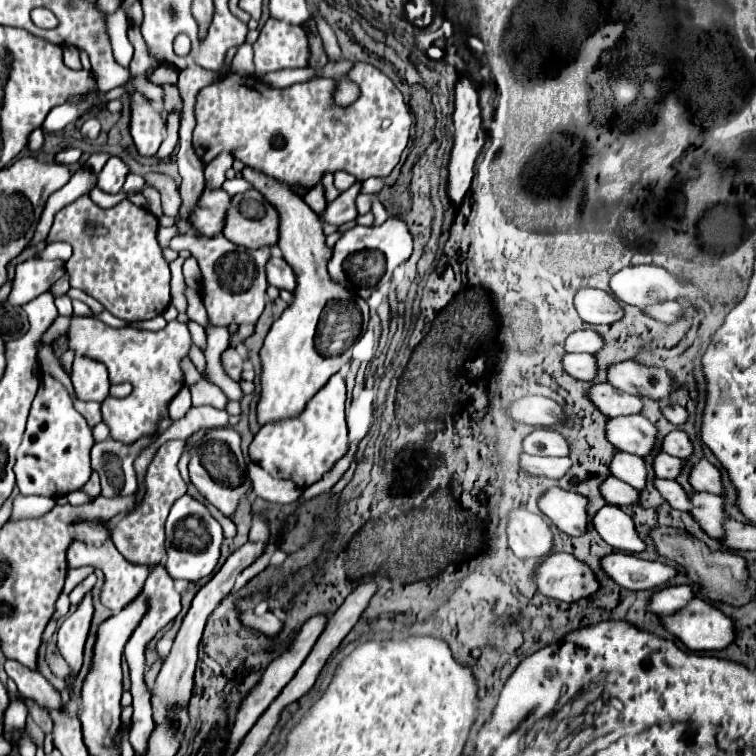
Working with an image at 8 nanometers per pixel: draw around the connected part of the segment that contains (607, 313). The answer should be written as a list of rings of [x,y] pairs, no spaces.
[[[579,288],[575,298],[573,298],[575,310],[587,324],[611,324],[621,316],[621,308],[617,300],[597,288]]]

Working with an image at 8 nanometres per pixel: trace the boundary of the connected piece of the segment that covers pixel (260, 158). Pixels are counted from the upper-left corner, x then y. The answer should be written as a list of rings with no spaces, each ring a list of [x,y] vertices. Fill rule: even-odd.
[[[353,62],[347,78],[359,86],[359,98],[349,106],[339,106],[335,102],[337,80],[309,80],[277,90],[269,88],[255,76],[243,78],[229,72],[197,94],[197,126],[193,130],[193,148],[205,164],[207,160],[213,160],[217,152],[231,150],[233,156],[245,166],[253,166],[263,174],[277,178],[279,182],[301,188],[313,188],[325,174],[335,174],[337,170],[353,174],[359,182],[371,176],[385,178],[397,166],[403,148],[409,144],[409,128],[413,122],[411,112],[403,102],[403,94],[397,90],[397,86],[375,66]],[[277,136],[285,140],[283,148],[275,148],[273,140]]]

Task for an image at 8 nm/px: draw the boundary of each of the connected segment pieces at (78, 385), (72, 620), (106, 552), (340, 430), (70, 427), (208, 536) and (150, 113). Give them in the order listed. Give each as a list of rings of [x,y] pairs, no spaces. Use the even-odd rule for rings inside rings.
[[[85,356],[75,358],[71,382],[77,400],[101,402],[109,394],[109,376],[105,366],[93,360],[85,360]]]
[[[87,594],[83,598],[83,602],[79,604],[79,608],[71,616],[67,616],[67,620],[57,630],[57,648],[59,648],[61,656],[65,658],[67,666],[71,668],[71,674],[67,676],[67,680],[75,680],[75,676],[81,670],[83,646],[87,640],[91,616],[93,616],[91,594]]]
[[[71,542],[69,548],[67,548],[67,564],[69,564],[69,568],[97,566],[97,568],[103,570],[105,582],[101,586],[99,598],[101,598],[101,604],[112,610],[113,614],[119,612],[125,604],[129,604],[129,600],[133,600],[133,596],[137,596],[137,592],[143,590],[145,576],[149,574],[149,566],[139,566],[139,564],[127,562],[111,542],[103,544],[103,546],[87,546],[87,544],[81,544],[81,542]]]
[[[339,374],[333,376],[333,380],[329,380],[329,384],[325,384],[317,396],[313,396],[313,400],[309,400],[301,416],[277,424],[265,424],[249,446],[251,462],[259,464],[275,478],[291,478],[297,488],[307,488],[313,482],[319,482],[347,452],[349,438],[345,424],[345,382]]]
[[[43,374],[41,388],[33,400],[27,430],[17,452],[15,476],[21,494],[37,494],[37,496],[65,496],[83,488],[83,484],[91,476],[91,446],[93,446],[91,428],[85,418],[73,408],[73,400],[65,386],[57,382],[53,376]]]
[[[189,494],[181,496],[181,500],[173,504],[171,514],[167,516],[165,532],[167,532],[165,570],[173,580],[197,582],[215,570],[217,560],[219,560],[223,532],[221,532],[221,524],[207,512],[207,508],[201,502],[195,502]]]
[[[133,94],[131,98],[131,136],[139,154],[153,156],[165,138],[165,116],[153,110],[151,102],[141,94]]]

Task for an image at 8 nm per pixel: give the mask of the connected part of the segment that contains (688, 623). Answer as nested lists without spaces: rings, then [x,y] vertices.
[[[701,598],[663,616],[661,626],[677,636],[689,650],[721,650],[733,642],[733,622]]]

